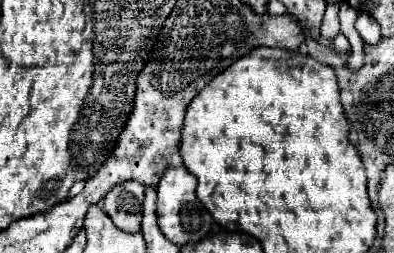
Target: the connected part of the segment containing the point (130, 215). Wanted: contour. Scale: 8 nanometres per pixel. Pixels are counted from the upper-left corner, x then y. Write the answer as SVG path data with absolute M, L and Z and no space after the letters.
M128 180L110 188L104 196L104 212L112 218L112 222L124 232L140 230L142 222L142 202L144 202L144 186L136 180Z

